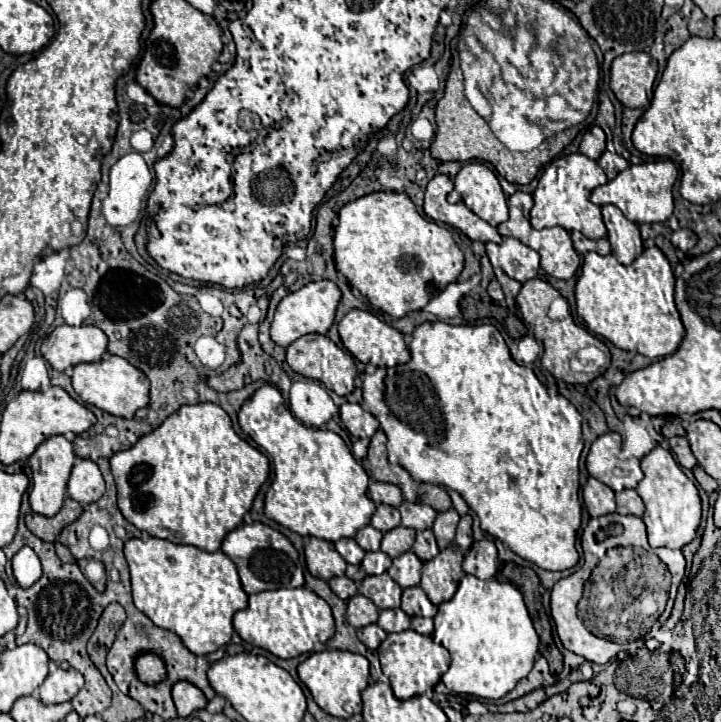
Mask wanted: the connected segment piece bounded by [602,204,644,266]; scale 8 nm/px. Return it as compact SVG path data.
M608 204L602 208L604 224L608 228L608 240L612 244L612 254L620 264L628 266L642 254L642 238L638 224L630 222L616 206Z

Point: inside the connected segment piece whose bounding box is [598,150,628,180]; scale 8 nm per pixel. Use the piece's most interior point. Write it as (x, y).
(611, 163)

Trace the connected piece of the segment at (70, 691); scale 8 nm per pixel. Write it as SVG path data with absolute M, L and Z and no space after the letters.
M56 668L38 688L38 698L42 704L62 704L72 700L80 688L84 686L82 674L76 674L76 670L62 670Z

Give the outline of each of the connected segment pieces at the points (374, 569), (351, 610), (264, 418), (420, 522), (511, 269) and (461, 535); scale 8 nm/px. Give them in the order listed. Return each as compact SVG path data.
M368 552L362 560L362 568L366 570L366 574L384 574L392 564L392 558L388 558L388 554L384 552Z
M356 594L354 598L348 600L346 620L348 620L354 628L364 628L364 626L374 624L374 622L378 620L378 608L374 606L372 600L364 598L362 594Z
M264 384L256 390L256 394L244 402L238 412L238 424L244 434L248 434L272 460L274 460L274 482L266 492L264 514L278 522L280 526L300 534L300 536L314 536L326 542L336 542L340 538L352 538L360 528L370 524L372 514L376 512L374 502L368 498L368 474L364 468L354 460L352 452L344 444L344 440L330 430L308 428L300 420L296 420L284 402L280 390L276 386Z
M404 500L398 510L402 514L402 526L414 528L414 530L432 528L434 518L436 518L436 510L432 506L418 504L418 502L406 502Z
M502 238L500 244L486 242L486 254L492 266L502 268L510 278L518 282L526 282L538 276L540 256L516 238Z
M466 514L460 518L458 522L458 530L456 530L456 544L460 548L470 548L472 546L472 516Z

